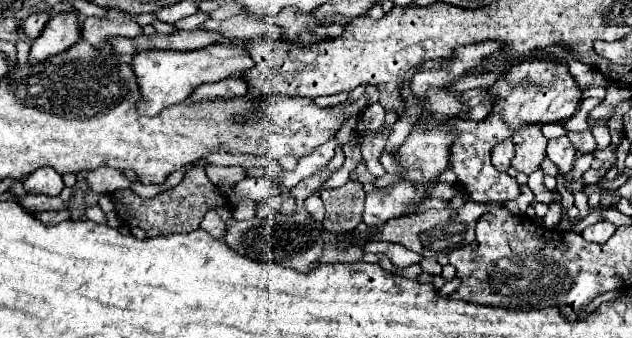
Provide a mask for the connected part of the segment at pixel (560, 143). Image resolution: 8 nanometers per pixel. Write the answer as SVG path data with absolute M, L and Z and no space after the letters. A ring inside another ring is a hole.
M566 136L550 140L546 154L548 154L548 158L560 168L562 174L568 174L568 172L574 168L576 150L572 148L572 144L570 144L570 140L568 140Z

